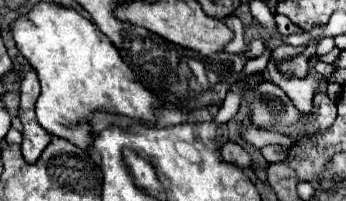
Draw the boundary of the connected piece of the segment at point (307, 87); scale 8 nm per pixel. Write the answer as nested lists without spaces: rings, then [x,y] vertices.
[[[268,64],[270,70],[270,78],[274,84],[278,84],[294,102],[294,106],[303,114],[311,114],[313,112],[314,92],[318,90],[318,86],[322,82],[326,82],[326,78],[318,78],[318,76],[306,76],[306,78],[284,78],[274,64]]]

